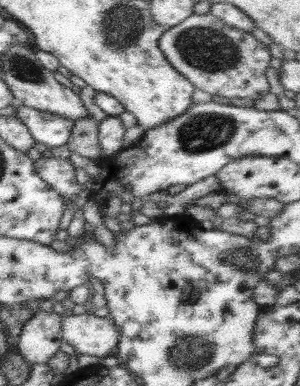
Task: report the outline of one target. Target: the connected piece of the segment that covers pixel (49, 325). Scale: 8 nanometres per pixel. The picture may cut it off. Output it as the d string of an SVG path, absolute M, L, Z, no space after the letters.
M37 311L22 327L17 353L29 363L49 363L64 342L62 317L55 312Z

